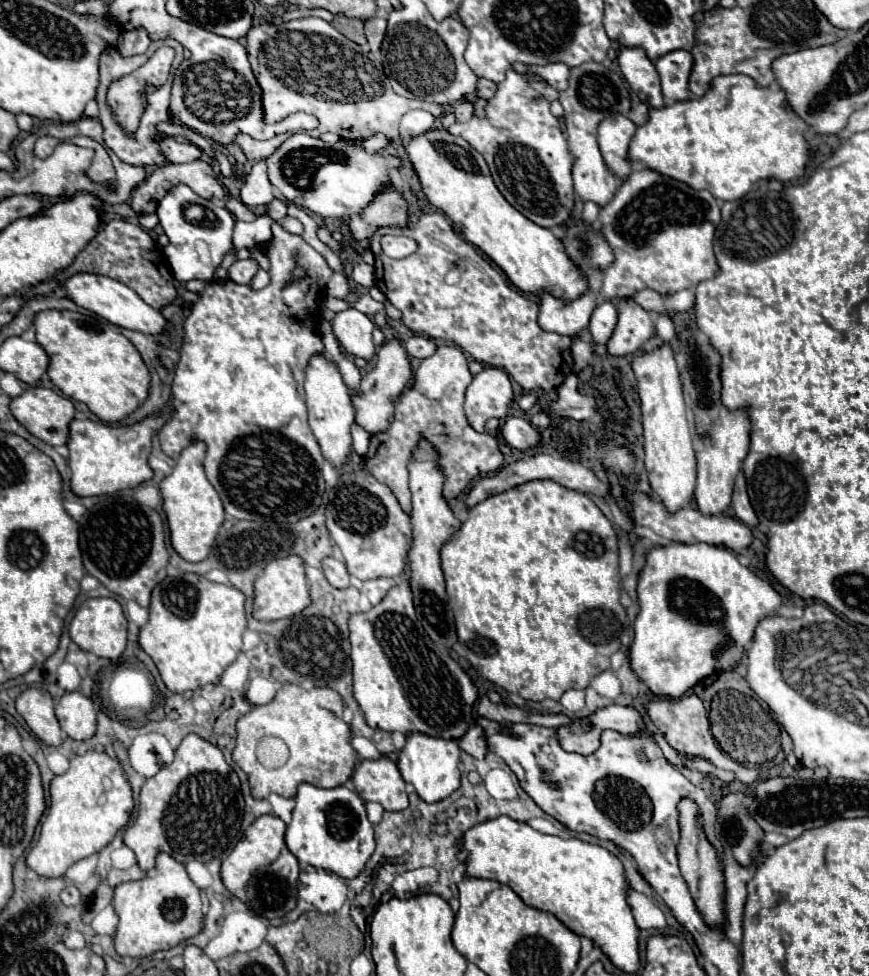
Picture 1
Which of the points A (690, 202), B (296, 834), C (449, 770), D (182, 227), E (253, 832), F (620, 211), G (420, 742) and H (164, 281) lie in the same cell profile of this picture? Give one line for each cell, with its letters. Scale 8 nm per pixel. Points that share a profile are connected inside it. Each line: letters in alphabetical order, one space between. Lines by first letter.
A F
B
C G
D
E
H

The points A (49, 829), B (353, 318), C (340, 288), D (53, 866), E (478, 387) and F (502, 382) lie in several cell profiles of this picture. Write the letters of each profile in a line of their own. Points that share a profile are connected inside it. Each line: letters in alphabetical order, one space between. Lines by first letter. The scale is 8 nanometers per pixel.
A D
B
C
E F

